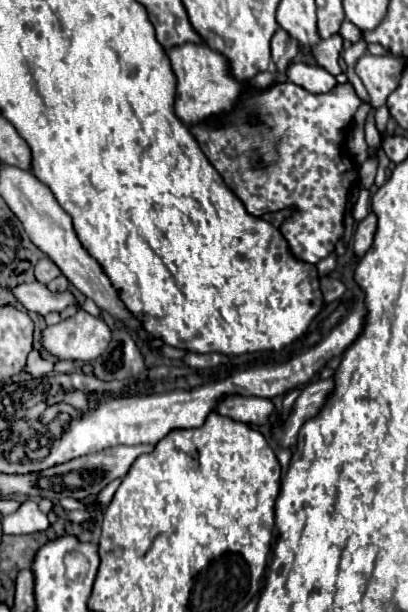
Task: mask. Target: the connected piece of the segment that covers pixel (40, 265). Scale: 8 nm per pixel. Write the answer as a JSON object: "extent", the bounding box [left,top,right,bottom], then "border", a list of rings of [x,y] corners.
{"extent":[35,256,61,284],"border":[[[43,256],[37,264],[35,264],[35,278],[41,284],[49,284],[53,278],[57,278],[61,274],[61,270],[57,268],[57,264],[53,264],[47,256]]]}

